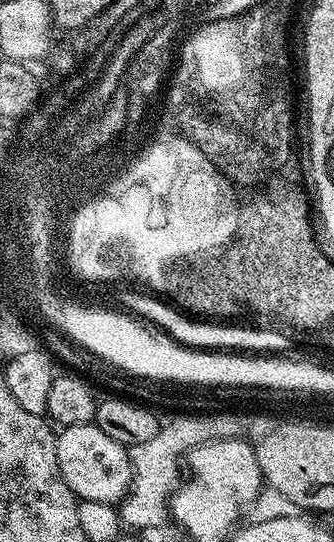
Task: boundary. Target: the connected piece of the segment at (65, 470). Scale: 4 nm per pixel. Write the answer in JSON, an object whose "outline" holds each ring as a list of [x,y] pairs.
{"outline":[[[95,422],[61,428],[56,435],[56,461],[59,476],[68,485],[70,494],[79,500],[118,505],[130,492],[132,465],[127,444],[112,441]]]}

